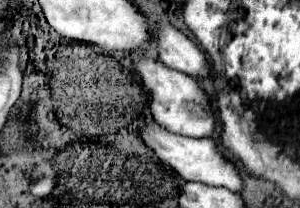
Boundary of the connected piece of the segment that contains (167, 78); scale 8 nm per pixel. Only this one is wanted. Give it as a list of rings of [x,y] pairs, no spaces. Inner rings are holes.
[[[143,55],[133,59],[135,71],[143,79],[143,87],[151,95],[151,113],[153,119],[159,121],[165,129],[177,135],[185,137],[211,137],[215,131],[215,117],[209,95],[199,87],[199,83],[193,77],[187,77],[185,73],[179,73],[175,69],[167,69],[161,61],[147,59]]]

